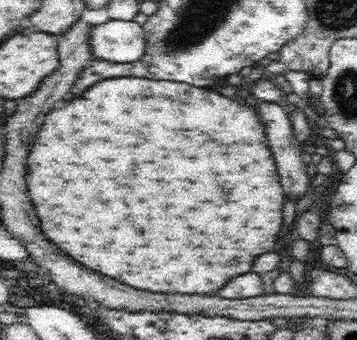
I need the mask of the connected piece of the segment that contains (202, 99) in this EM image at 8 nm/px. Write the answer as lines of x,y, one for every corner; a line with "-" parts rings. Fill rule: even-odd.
117,77
117,79
99,81
97,85
93,85
93,89
89,89
81,97
69,101
63,109
51,111
47,115
45,125
41,127
39,137
35,139
35,143
29,151
27,169
29,169
29,177
27,177
29,195
39,213
43,231
45,231
45,235
49,235
51,241
57,241
57,245
61,249
65,249
79,263
93,267
109,277
121,277
131,287
147,289
147,291
155,291
155,293
219,291
223,287
223,281
227,281
233,275
249,273
253,269
253,261
259,255
275,249
275,243
279,239
279,231
281,231
281,223
283,223
285,195
281,191
275,159
271,155
271,149
269,149
269,143
265,137
265,129
263,129
263,123
259,121
257,113
251,107
241,105
217,91
199,89
199,87
177,83
177,81
151,81
151,79
141,79
141,77

